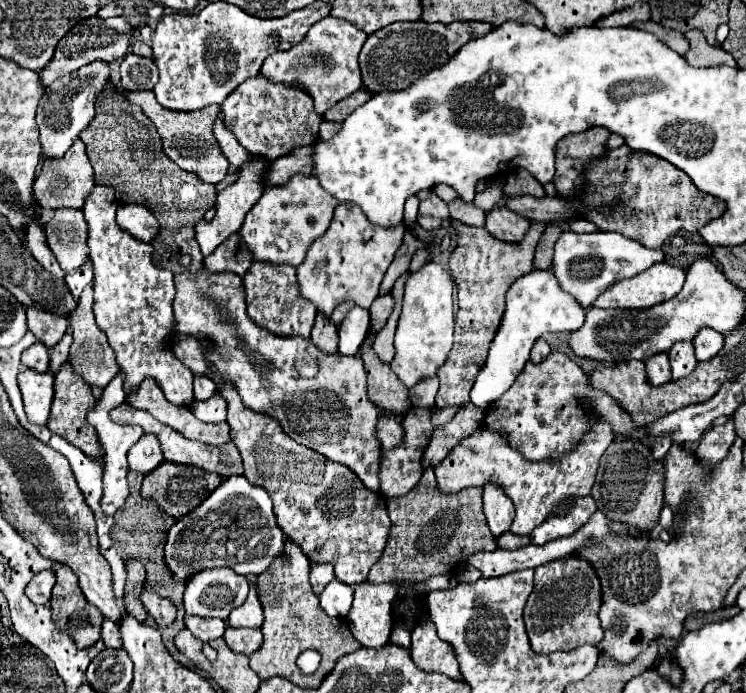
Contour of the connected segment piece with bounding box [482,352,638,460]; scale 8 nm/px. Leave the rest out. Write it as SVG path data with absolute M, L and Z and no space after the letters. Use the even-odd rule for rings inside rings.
M552 352L540 364L528 362L512 388L490 404L482 426L502 430L510 446L520 450L528 460L560 458L562 454L576 448L578 440L584 432L588 432L588 426L592 424L592 420L588 420L590 416L584 416L584 410L578 406L580 398L592 400L594 408L612 424L618 438L626 430L638 430L638 426L632 424L630 416L616 404L616 400L608 398L608 394L604 396L600 390L590 388L588 376L582 372L582 368L562 352Z

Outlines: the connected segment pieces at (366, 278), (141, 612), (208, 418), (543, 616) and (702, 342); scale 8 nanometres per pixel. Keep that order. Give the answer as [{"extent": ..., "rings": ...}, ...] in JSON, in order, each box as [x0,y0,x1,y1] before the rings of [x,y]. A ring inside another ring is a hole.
[{"extent":[298,204,406,316],"rings":[[[338,204],[334,218],[324,236],[316,238],[298,266],[298,282],[304,298],[318,306],[318,312],[330,316],[334,306],[352,300],[358,306],[370,308],[372,300],[378,296],[380,282],[392,264],[396,250],[402,244],[406,232],[404,224],[396,228],[384,228],[372,224],[356,204]]]},{"extent":[124,560,146,622],"rings":[[[126,560],[126,586],[124,586],[124,604],[126,612],[130,612],[138,622],[146,620],[146,610],[140,602],[140,592],[144,588],[146,572],[144,564],[138,560]]]},{"extent":[192,394,226,422],"rings":[[[214,394],[210,400],[204,402],[194,402],[192,404],[192,414],[202,420],[202,422],[226,422],[226,400],[220,394]]]},{"extent":[524,560,604,654],"rings":[[[552,560],[534,570],[534,590],[524,608],[526,634],[536,654],[570,652],[582,644],[598,644],[604,636],[598,620],[600,582],[584,560]]]},{"extent":[692,328,724,362],"rings":[[[704,328],[698,332],[698,336],[692,342],[696,348],[696,358],[700,362],[706,362],[706,360],[712,360],[720,352],[720,348],[724,346],[724,336],[714,332],[712,328]]]}]

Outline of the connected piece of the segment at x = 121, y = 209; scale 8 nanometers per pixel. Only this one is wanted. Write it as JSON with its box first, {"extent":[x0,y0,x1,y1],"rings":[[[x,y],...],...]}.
{"extent":[116,204,158,244],"rings":[[[120,204],[116,212],[116,222],[132,236],[138,236],[136,240],[144,240],[146,244],[150,244],[158,234],[156,216],[140,204]]]}

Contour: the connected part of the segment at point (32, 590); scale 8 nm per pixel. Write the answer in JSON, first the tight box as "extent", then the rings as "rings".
{"extent":[26,570,56,604],"rings":[[[44,570],[44,572],[36,574],[34,580],[30,580],[30,584],[26,586],[26,596],[34,604],[46,604],[50,600],[50,592],[54,588],[54,582],[56,582],[54,570]]]}

